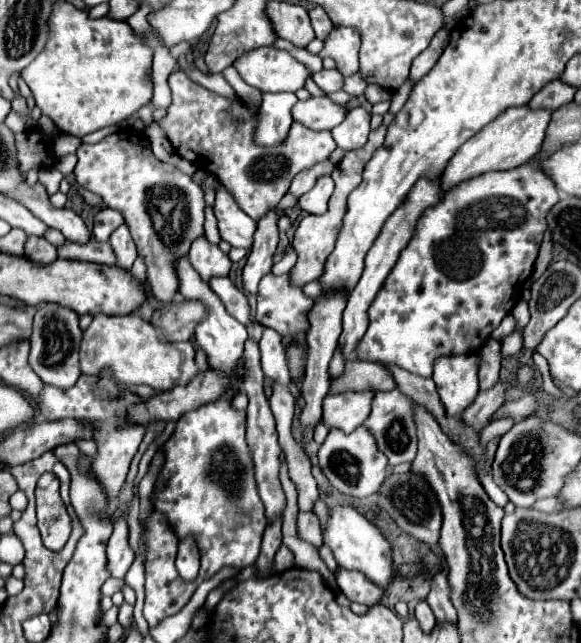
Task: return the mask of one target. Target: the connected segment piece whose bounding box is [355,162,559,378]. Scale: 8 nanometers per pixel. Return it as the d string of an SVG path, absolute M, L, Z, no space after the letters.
M523 164L521 168L513 168L513 170L503 170L503 172L485 172L481 176L473 176L473 178L467 178L463 182L459 182L457 186L453 186L441 204L425 210L425 214L421 216L419 224L417 224L417 230L415 230L415 236L413 240L409 242L409 246L401 252L399 256L399 262L395 264L393 272L389 274L387 282L383 284L381 292L377 294L377 298L373 300L371 308L369 308L369 328L365 332L365 336L361 338L361 342L357 344L357 350L355 350L355 360L363 360L363 362L377 362L377 364L383 364L383 366L399 366L411 374L417 374L417 376L423 376L423 378L429 378L433 374L433 362L435 358L439 356L445 356L445 354L467 354L469 350L473 354L477 354L481 350L481 346L487 342L489 334L499 326L499 322L511 312L511 308L519 302L521 298L521 292L523 292L523 284L525 280L531 276L533 272L533 264L535 264L535 258L537 258L537 252L539 252L539 246L541 246L541 240L543 240L543 234L545 234L545 214L551 210L551 206L555 206L559 200L559 194L557 194L557 188L553 184L553 180L549 176L543 174L543 170L539 170L535 164Z

